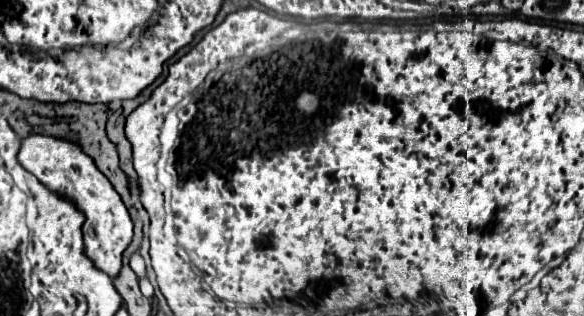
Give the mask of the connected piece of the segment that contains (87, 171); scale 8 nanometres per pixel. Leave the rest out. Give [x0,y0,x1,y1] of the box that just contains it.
[19,134,133,280]

